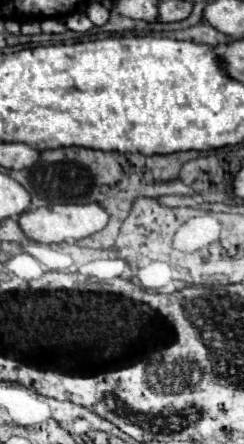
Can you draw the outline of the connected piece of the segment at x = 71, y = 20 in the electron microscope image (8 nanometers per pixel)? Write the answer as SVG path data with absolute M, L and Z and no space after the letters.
M68 16L66 26L74 32L88 32L94 24L88 20L88 16Z

